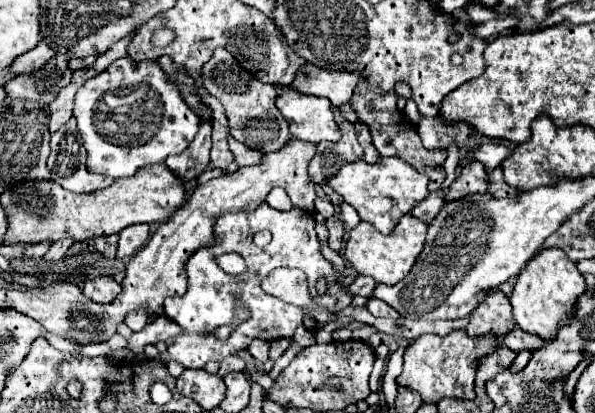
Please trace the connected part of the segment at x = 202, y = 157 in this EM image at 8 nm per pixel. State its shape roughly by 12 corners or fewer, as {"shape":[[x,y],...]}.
{"shape":[[200,120],[196,140],[166,166],[184,182],[210,162],[210,120]]}

